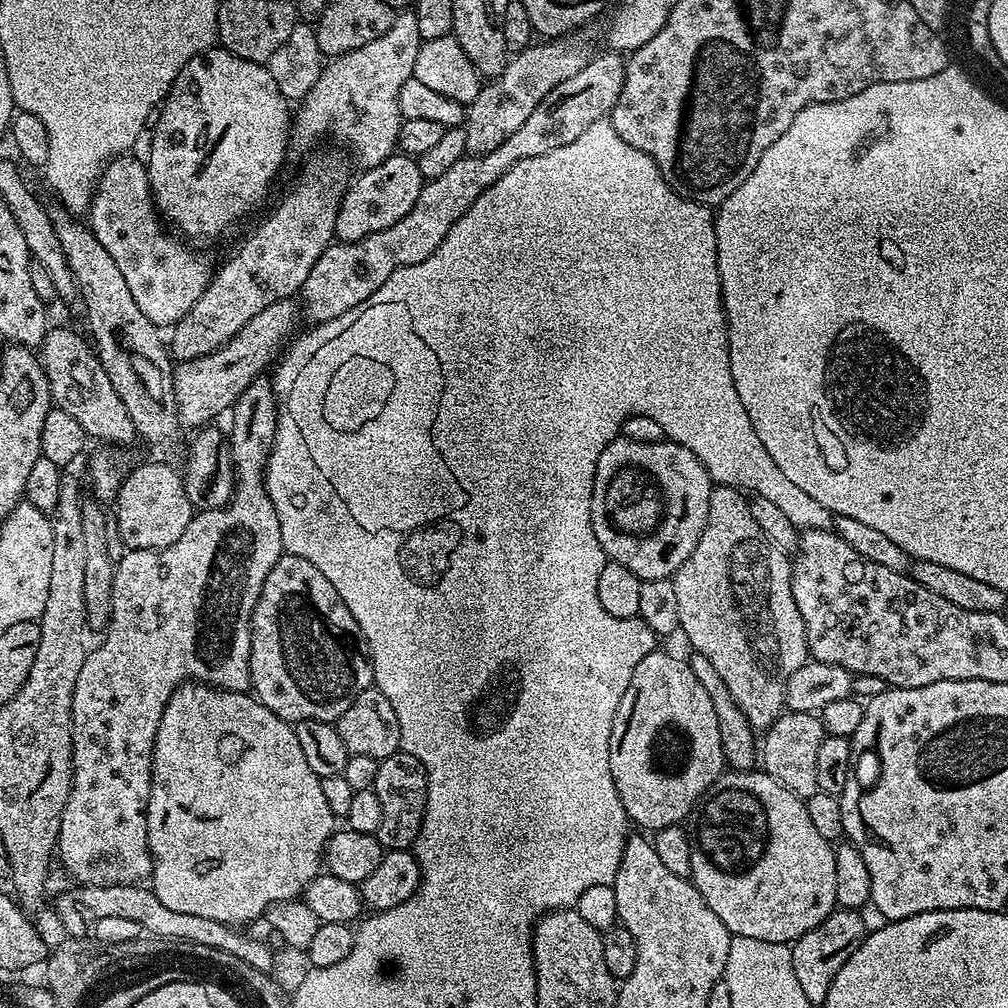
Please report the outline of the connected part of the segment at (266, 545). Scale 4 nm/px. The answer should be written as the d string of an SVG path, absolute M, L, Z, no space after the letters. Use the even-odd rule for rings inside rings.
M257 378L246 386L246 390L237 398L230 409L232 416L232 436L230 432L230 459L234 473L232 501L225 508L215 508L205 512L197 511L192 517L190 526L174 542L174 546L166 546L158 550L125 551L124 557L115 561L114 590L112 591L112 618L107 628L103 629L104 641L97 646L96 652L89 651L82 662L82 670L78 670L78 678L74 682L74 698L72 699L72 789L68 795L66 806L60 815L60 833L56 835L56 852L58 860L76 879L80 886L90 884L138 884L147 881L152 875L152 851L148 848L148 799L152 789L152 751L154 738L158 734L158 726L162 722L162 714L166 710L166 702L174 694L174 690L185 682L211 684L213 688L221 688L227 692L248 692L252 687L250 678L250 654L252 653L252 615L254 606L262 594L262 582L266 582L266 574L274 570L274 562L285 555L282 546L282 530L278 526L278 514L274 510L274 502L270 502L270 494L264 489L264 467L268 465L268 455L272 452L276 437L276 395L272 393L272 385L267 379Z

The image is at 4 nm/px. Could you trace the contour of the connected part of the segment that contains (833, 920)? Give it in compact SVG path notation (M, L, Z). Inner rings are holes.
M837 907L821 924L814 926L814 930L802 934L791 945L794 975L802 985L802 994L806 994L814 1006L823 1005L830 982L834 982L834 974L838 974L838 970L846 966L846 958L862 946L865 935L859 911Z

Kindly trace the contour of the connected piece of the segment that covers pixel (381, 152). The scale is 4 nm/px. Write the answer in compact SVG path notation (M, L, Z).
M400 10L386 34L374 38L374 42L366 42L358 50L329 59L318 82L299 101L300 109L297 112L295 109L291 135L304 144L312 144L329 132L352 151L351 159L356 159L361 169L378 166L397 151L401 122L398 90L413 75L421 43L415 11Z

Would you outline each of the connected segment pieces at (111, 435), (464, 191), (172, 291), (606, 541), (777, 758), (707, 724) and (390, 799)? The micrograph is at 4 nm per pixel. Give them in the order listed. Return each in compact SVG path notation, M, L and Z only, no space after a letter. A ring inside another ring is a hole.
M52 326L39 346L40 363L44 365L55 407L71 414L78 426L82 426L85 437L92 439L93 436L110 446L116 446L119 440L135 441L136 427L130 422L130 414L126 414L126 406L122 406L122 398L118 398L118 390L106 378L106 370L96 357L93 345L81 336L68 328Z
M604 50L601 56L593 55L588 65L574 74L574 78L566 78L562 86L554 86L554 90L534 106L530 118L526 118L526 122L522 122L522 126L518 126L518 130L514 130L498 150L490 150L481 156L466 154L454 162L446 174L424 183L418 202L410 206L410 214L398 218L394 226L386 226L386 230L378 230L349 244L329 244L300 287L298 300L302 305L303 319L312 320L308 322L313 325L330 322L330 318L346 314L346 310L358 306L358 302L366 302L366 298L370 298L370 294L374 294L374 290L378 290L394 270L430 258L430 254L434 254L442 244L442 238L450 232L450 226L462 218L474 198L506 174L514 162L538 154L550 154L550 150L574 142L590 122L605 119L622 92L625 63L625 57L616 50Z
M132 154L118 156L104 168L104 173L100 175L99 180L97 180L94 185L92 202L86 209L86 217L88 216L89 220L87 220L87 223L92 229L94 238L98 238L98 242L102 242L102 246L106 246L106 254L110 254L110 258L114 258L115 264L118 265L118 270L122 270L122 275L126 278L126 286L130 286L130 294L134 294L134 302L138 302L138 306L142 309L142 314L146 314L146 318L150 318L150 322L154 322L157 326L165 326L164 324L168 324L167 326L174 326L187 314L190 310L190 306L194 306L194 302L198 302L198 298L202 298L208 281L211 280L214 275L214 268L213 265L208 265L208 260L202 253L195 252L192 248L187 248L187 246L192 246L185 243L175 231L169 230L166 227L165 221L162 219L157 209L156 201L152 198L152 187L148 181L148 170L145 161L143 159L135 160L134 157L135 155Z
M623 438L609 439L598 458L598 466L594 470L592 505L590 506L594 535L597 536L598 546L602 546L605 557L626 566L626 570L630 570L630 574L634 574L641 582L654 579L666 580L675 576L676 571L682 566L682 562L686 562L686 558L690 556L694 546L698 544L698 538L702 536L705 520L708 517L709 496L714 487L714 480L711 479L713 480L713 477L710 475L709 469L704 468L702 462L698 462L698 458L694 458L694 454L690 454L690 450L686 450L686 446L676 444L670 439L665 438L658 442L630 442Z
M781 712L780 717L767 728L762 736L762 768L790 794L807 802L818 790L818 774L814 774L814 758L818 746L825 738L824 721L814 712Z
M663 650L646 654L646 658L634 666L630 686L626 686L622 702L618 702L614 726L610 730L610 774L614 778L625 817L635 827L637 824L640 830L655 830L680 824L684 819L687 821L700 803L701 796L725 768L714 702L710 702L710 694L702 690L702 682L694 678L694 670L690 670L687 659L679 660Z
M403 750L390 754L390 758L380 761L372 789L378 794L378 803L382 806L382 823L374 833L380 847L393 852L411 849L420 833L428 801L428 783L422 762Z

